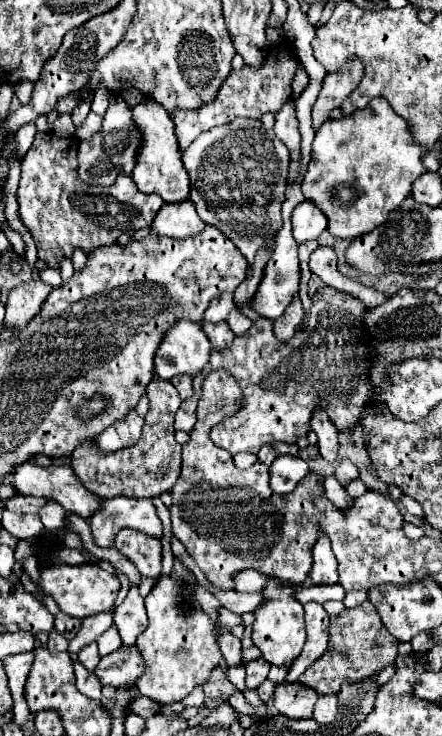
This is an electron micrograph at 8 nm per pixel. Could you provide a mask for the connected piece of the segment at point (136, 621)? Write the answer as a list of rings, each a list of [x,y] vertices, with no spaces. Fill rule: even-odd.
[[[131,585],[124,601],[115,608],[113,622],[122,638],[122,646],[136,646],[138,634],[148,626],[144,598],[140,596],[138,586]]]

